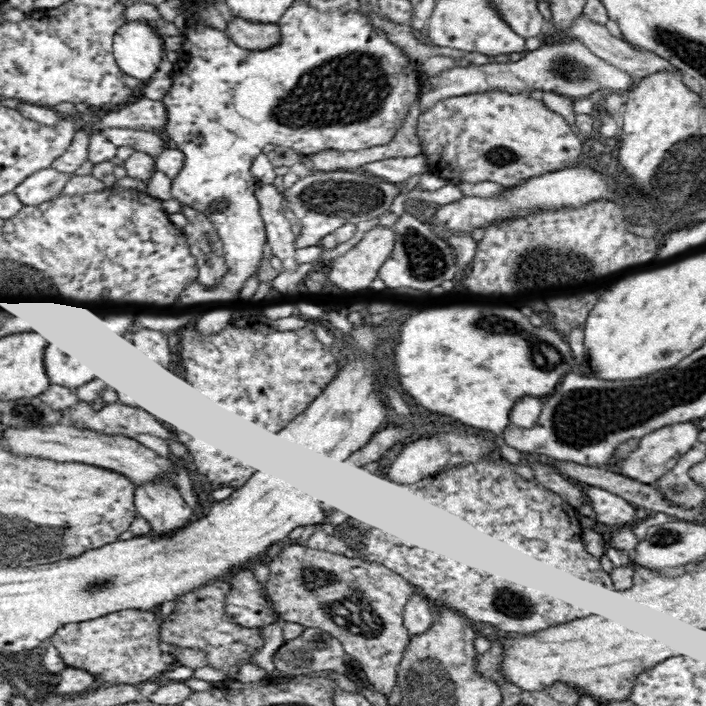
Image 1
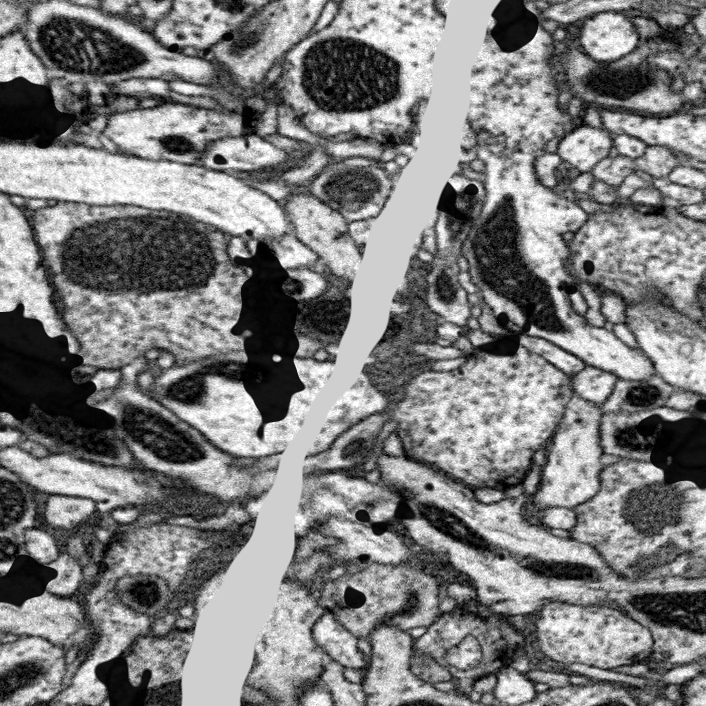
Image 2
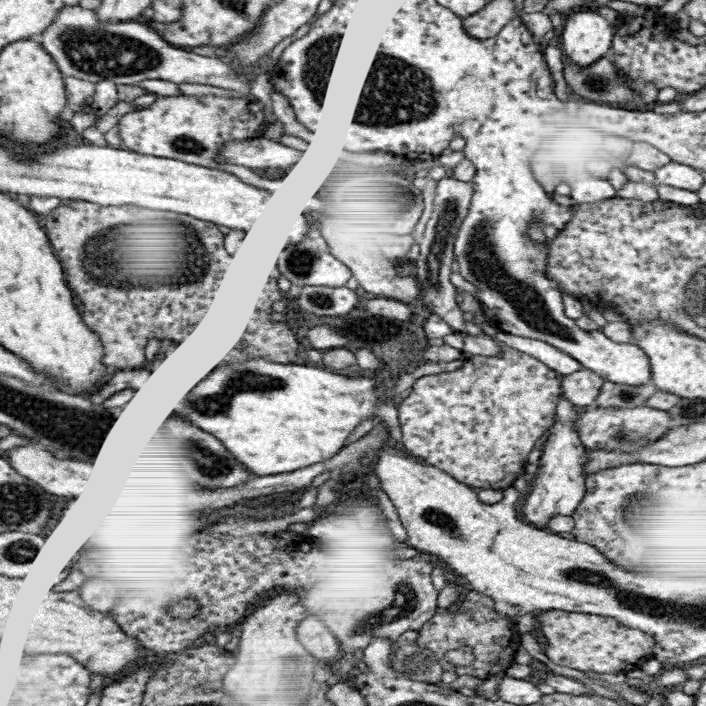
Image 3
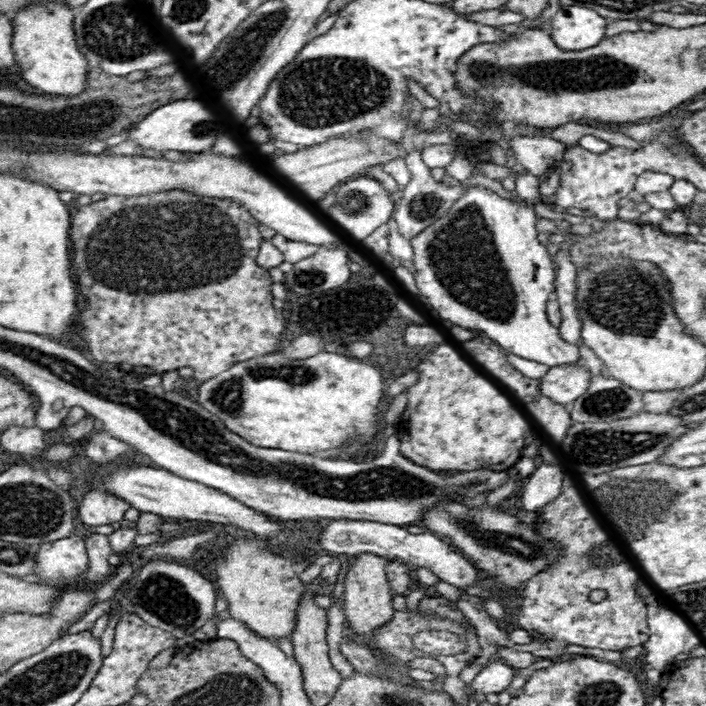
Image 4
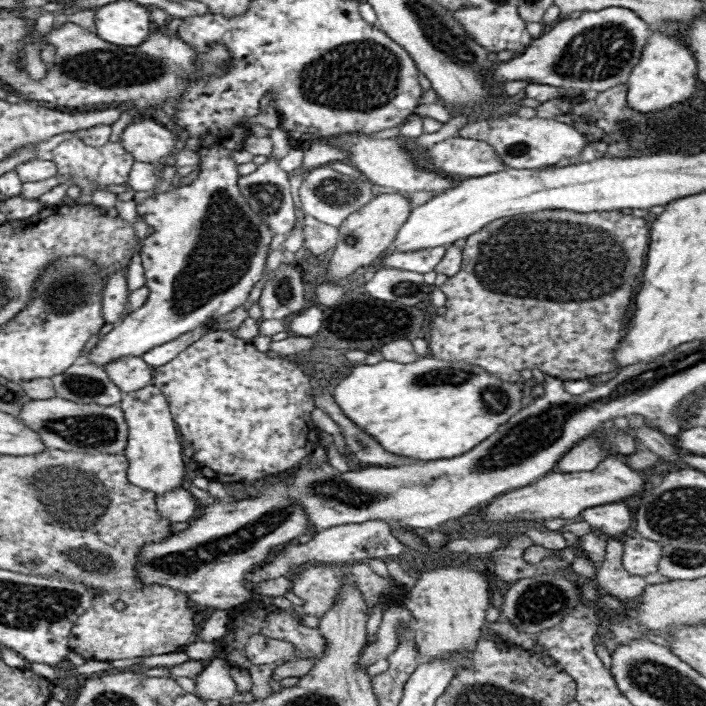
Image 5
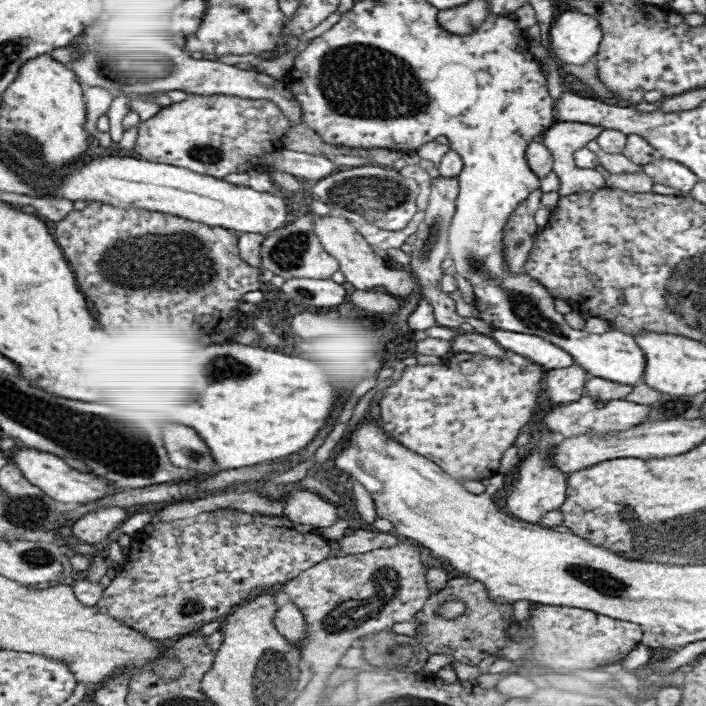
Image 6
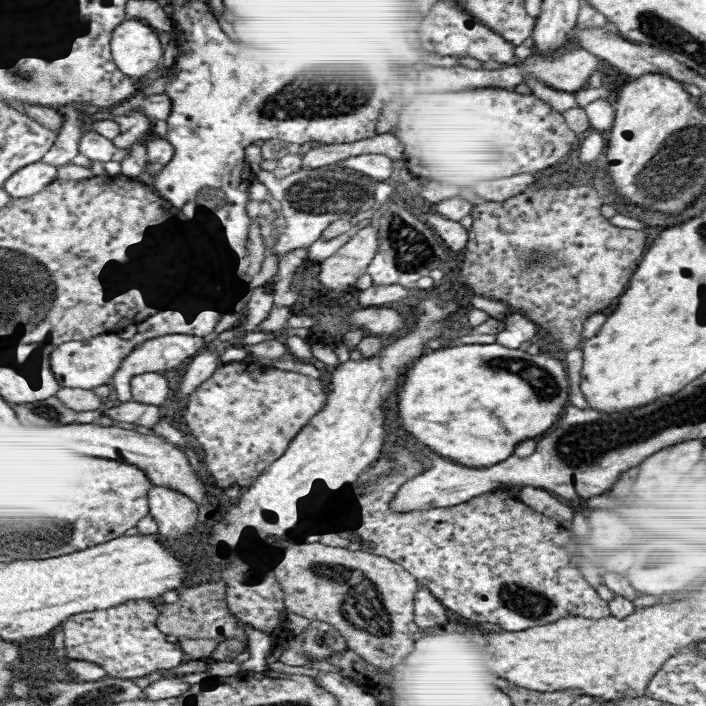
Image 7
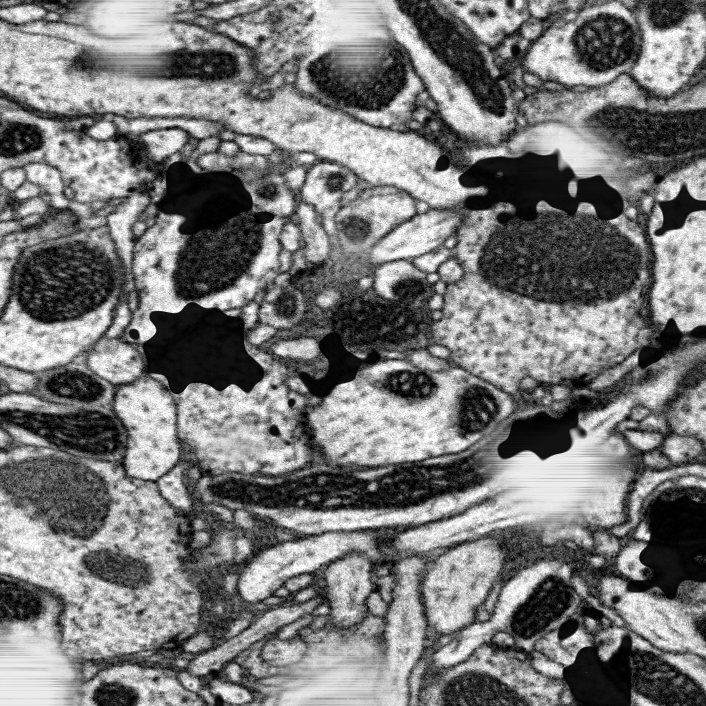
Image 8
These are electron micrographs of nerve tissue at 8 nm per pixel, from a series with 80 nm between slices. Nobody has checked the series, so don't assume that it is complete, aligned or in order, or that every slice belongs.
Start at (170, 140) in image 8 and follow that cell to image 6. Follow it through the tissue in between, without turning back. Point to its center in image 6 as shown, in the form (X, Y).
(563, 138)

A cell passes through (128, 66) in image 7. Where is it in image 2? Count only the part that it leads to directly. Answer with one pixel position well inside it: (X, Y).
(607, 37)

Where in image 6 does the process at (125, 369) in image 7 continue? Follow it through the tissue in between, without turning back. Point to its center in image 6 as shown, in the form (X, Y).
(539, 352)

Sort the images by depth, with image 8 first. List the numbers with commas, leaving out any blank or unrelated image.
8, 4, 5, 2, 3, 6, 1, 7

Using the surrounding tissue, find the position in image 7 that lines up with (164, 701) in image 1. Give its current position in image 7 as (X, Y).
(172, 694)

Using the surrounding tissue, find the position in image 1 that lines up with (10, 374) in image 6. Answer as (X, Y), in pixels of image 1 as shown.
(695, 350)

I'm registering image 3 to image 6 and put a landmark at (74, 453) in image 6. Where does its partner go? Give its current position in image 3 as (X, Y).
(60, 445)

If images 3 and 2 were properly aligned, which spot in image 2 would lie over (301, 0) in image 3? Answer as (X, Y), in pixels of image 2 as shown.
(306, 3)

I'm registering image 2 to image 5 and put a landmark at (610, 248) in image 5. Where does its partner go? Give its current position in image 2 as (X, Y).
(74, 241)

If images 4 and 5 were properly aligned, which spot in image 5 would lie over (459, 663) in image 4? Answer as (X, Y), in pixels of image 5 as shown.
(256, 672)

